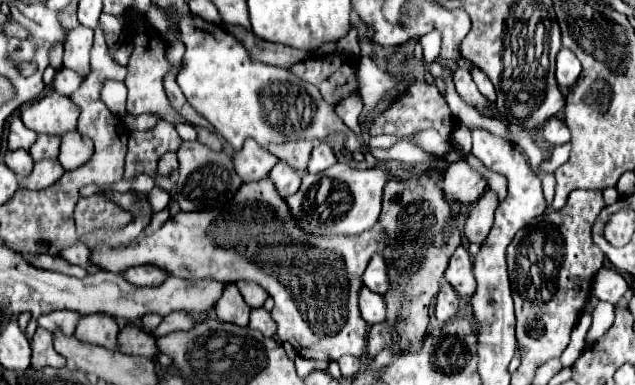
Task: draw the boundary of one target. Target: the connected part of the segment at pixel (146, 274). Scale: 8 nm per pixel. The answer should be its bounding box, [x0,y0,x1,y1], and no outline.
[121,267,165,287]

